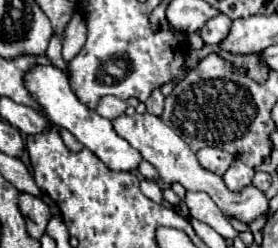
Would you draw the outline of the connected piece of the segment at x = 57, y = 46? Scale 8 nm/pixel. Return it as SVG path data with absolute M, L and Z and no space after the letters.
M54 34L50 40L50 46L46 50L46 58L50 58L50 62L60 68L68 78L70 78L70 70L68 70L68 62L62 58L62 36Z

